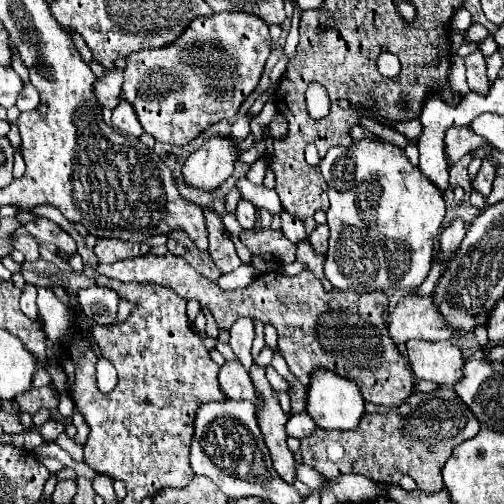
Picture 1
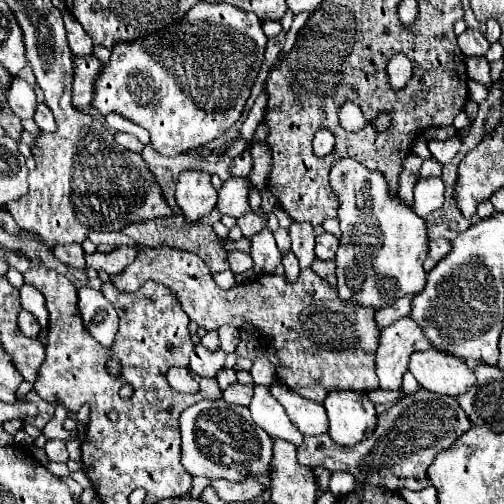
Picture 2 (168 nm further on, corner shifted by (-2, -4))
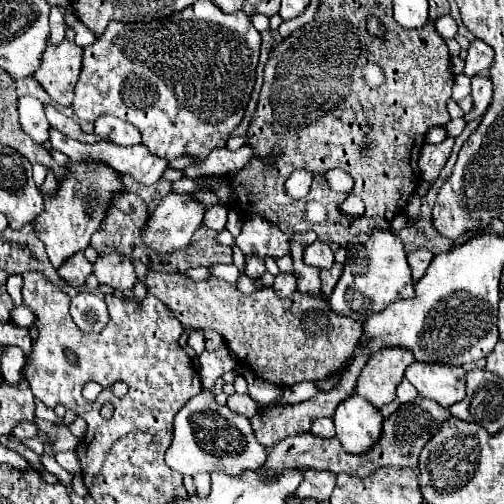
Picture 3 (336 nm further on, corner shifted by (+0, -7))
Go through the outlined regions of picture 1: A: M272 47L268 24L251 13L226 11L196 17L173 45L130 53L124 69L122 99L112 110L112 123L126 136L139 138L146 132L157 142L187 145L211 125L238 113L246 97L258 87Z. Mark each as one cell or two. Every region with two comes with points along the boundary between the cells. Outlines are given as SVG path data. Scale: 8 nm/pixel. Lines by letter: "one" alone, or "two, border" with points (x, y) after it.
A: two, border (122, 99), (125, 99), (136, 111), (137, 120), (144, 131)

